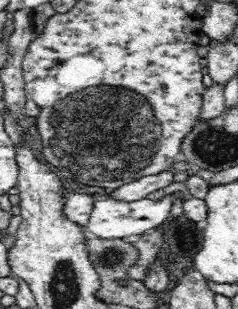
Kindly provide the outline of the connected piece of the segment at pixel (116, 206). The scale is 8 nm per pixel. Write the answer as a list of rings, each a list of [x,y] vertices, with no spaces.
[[[182,191],[176,192],[176,194],[168,194],[168,196],[164,195],[157,201],[148,197],[135,201],[122,201],[112,198],[97,200],[93,202],[87,227],[94,235],[104,239],[126,238],[132,234],[141,235],[162,225],[170,214],[172,202],[180,196],[183,196]]]

